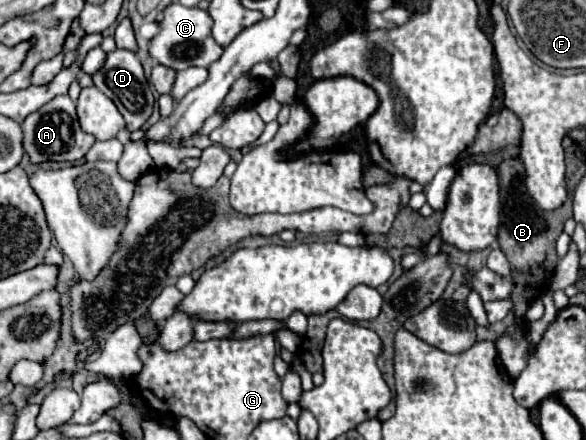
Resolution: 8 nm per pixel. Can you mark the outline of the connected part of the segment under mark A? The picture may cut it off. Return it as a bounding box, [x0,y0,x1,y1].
[21,96,95,164]

